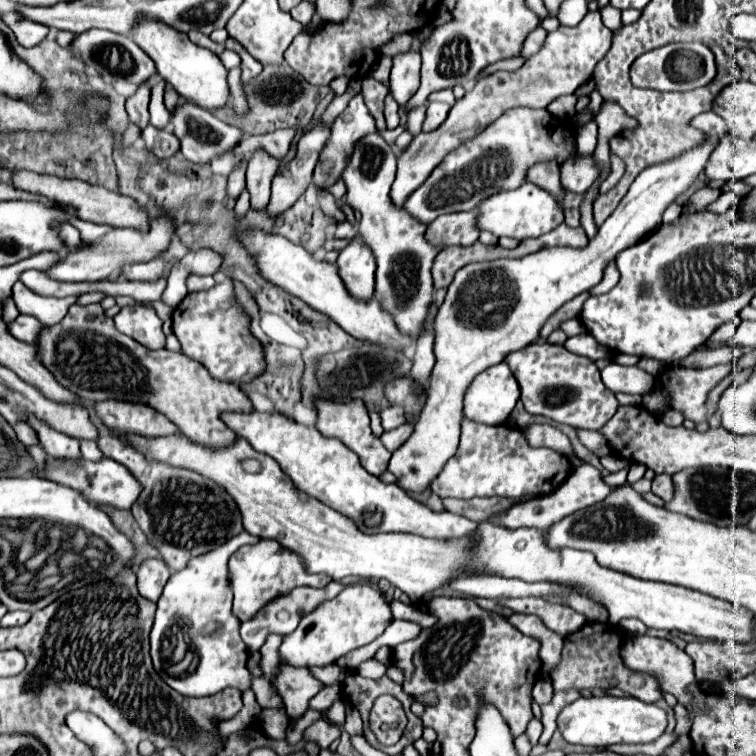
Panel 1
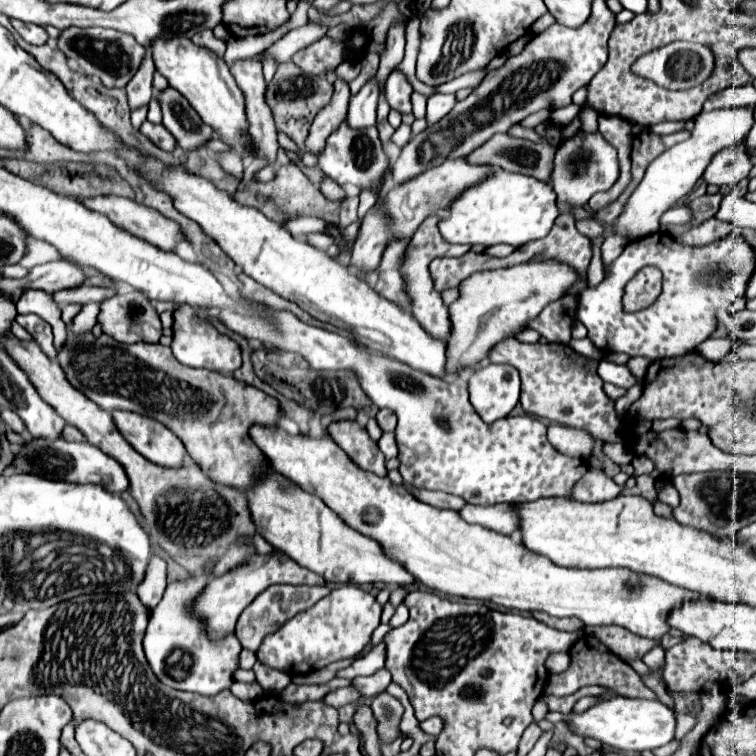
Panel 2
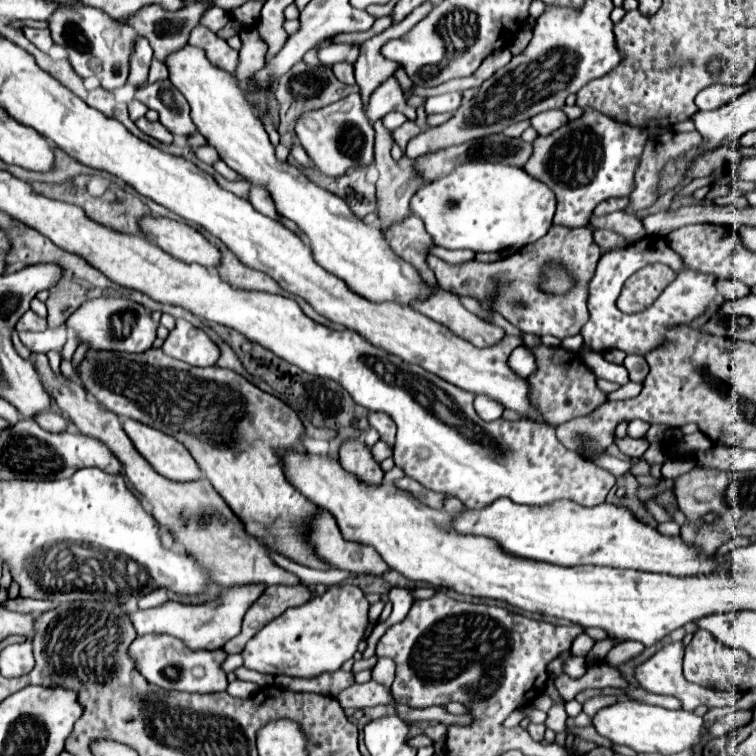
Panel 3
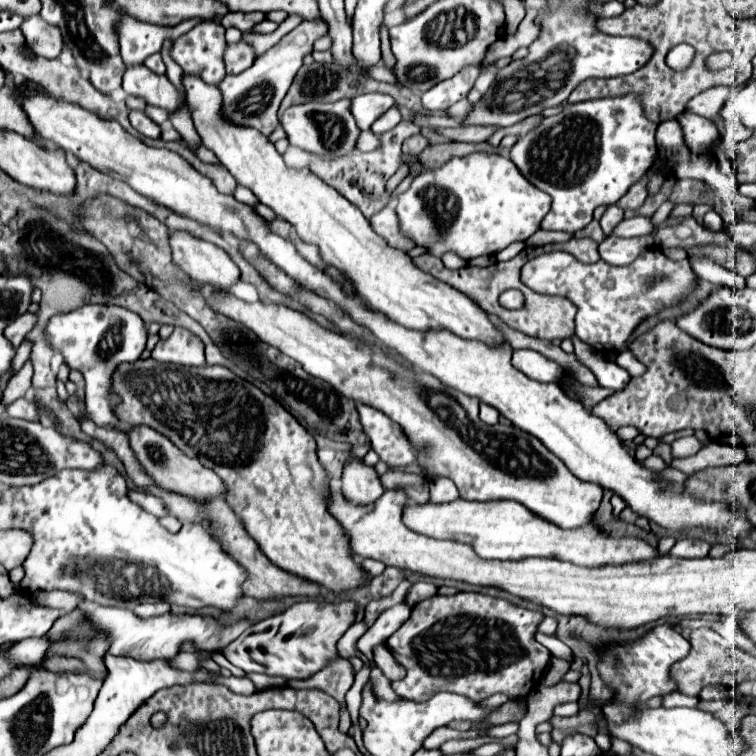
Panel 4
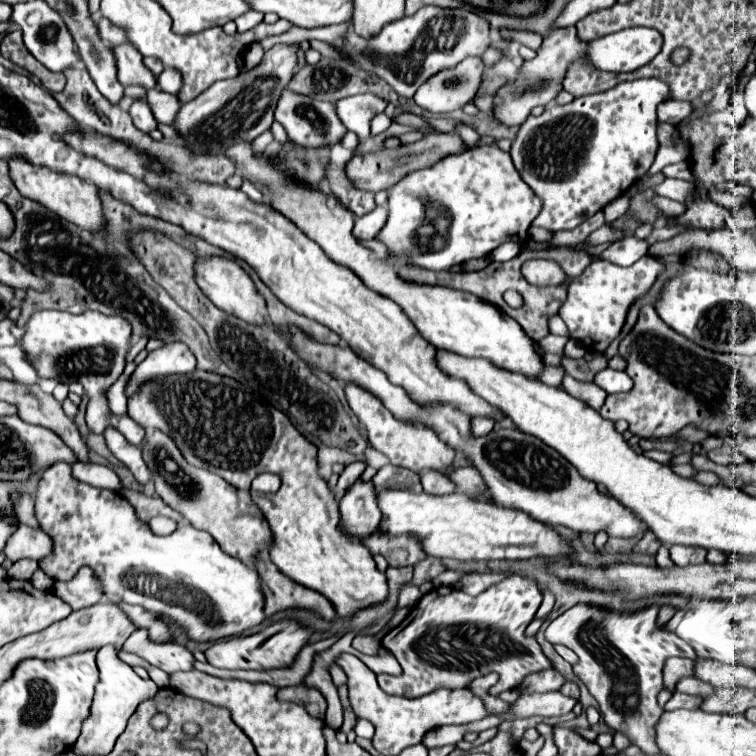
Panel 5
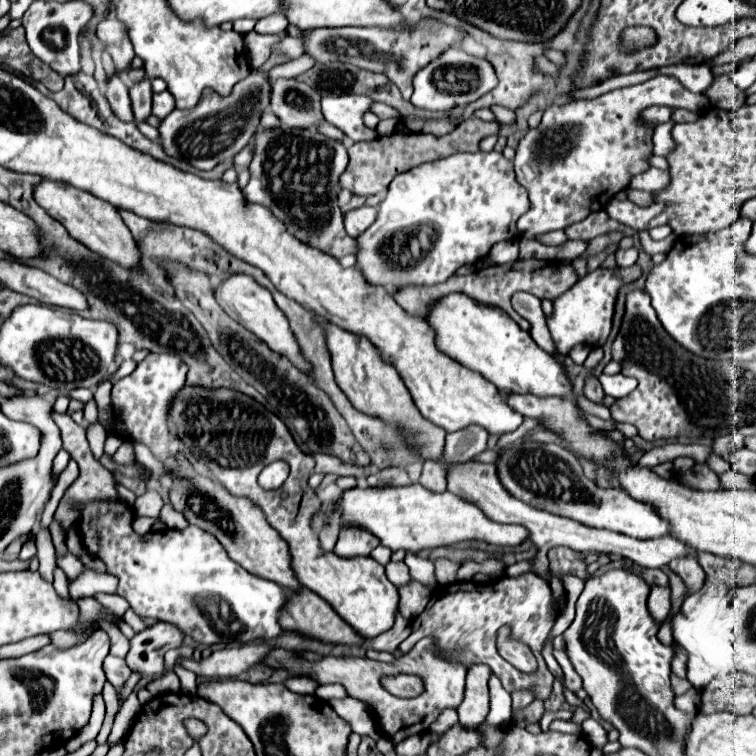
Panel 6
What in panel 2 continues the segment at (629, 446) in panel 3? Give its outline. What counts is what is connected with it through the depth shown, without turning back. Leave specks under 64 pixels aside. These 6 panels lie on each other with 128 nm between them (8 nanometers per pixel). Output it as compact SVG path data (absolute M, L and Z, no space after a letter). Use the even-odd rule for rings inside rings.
M430 216L428 220L424 220L420 224L420 228L416 230L416 234L412 236L412 242L408 246L408 252L406 252L406 258L404 258L404 264L402 264L402 274L404 274L404 280L406 280L406 292L412 300L412 308L410 308L412 316L416 316L416 320L420 322L420 326L428 334L436 336L438 340L446 340L450 336L448 306L444 306L444 302L440 298L440 292L434 290L430 272L428 272L428 264L430 264L432 258L438 258L438 256L462 256L472 246L470 244L448 244L448 242L444 242L444 238L440 236L440 230L438 230L438 222L440 222L440 216ZM508 338L494 346L494 350L490 352L490 362L502 362L518 368L524 384L520 404L528 414L592 432L592 436L602 442L622 442L620 420L614 408L614 400L606 396L604 382L596 372L598 360L580 356L566 344L522 344Z

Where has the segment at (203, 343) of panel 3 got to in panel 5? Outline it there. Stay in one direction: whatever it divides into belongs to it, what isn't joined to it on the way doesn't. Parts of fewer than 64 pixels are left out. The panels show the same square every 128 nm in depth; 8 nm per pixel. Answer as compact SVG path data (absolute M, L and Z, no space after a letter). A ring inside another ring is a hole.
M184 342L164 344L162 348L150 352L144 362L138 364L136 372L132 374L132 384L126 388L126 396L132 396L140 384L150 378L158 378L164 374L184 374L196 368L196 358L192 356L190 348L184 348Z

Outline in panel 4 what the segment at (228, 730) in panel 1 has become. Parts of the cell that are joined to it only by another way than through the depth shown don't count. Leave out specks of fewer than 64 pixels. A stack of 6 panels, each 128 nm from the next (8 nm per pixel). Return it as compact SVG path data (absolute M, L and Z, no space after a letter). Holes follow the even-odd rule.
M230 676L230 678L222 678L222 684L227 688L230 688L234 694L249 696L256 692L252 680L248 680L248 678L236 678L236 676Z

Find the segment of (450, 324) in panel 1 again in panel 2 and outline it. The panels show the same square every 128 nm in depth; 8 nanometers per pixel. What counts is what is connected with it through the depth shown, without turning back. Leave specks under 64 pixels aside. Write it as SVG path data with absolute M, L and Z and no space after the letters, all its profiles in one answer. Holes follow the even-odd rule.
M730 108L730 110L714 110L714 112L698 114L692 136L668 148L664 154L660 154L654 162L648 164L642 182L636 186L636 190L624 204L624 210L612 224L610 232L626 238L628 242L658 232L660 216L668 208L672 208L682 196L688 196L688 192L692 192L692 188L704 174L708 162L712 160L712 156L722 148L740 144L742 138L750 132L752 124L754 124L754 116L748 108ZM540 260L518 264L510 268L484 270L468 276L458 286L460 296L448 306L452 316L452 332L446 340L446 356L448 356L448 374L458 376L460 372L476 370L484 360L488 360L488 352L506 338L516 338L524 332L550 302L562 298L572 284L582 280L580 274L574 272L572 266L566 266L558 260Z

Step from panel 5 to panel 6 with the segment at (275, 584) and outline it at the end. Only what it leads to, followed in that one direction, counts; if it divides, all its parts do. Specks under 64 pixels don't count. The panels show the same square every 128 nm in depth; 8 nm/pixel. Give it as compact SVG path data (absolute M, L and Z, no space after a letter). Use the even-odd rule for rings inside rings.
M300 588L300 592L292 592L280 610L280 624L286 630L296 630L302 632L310 638L322 640L322 642L334 642L334 644L362 644L362 638L352 630L350 624L346 624L334 610L332 606L322 600L318 594L310 592L308 588Z

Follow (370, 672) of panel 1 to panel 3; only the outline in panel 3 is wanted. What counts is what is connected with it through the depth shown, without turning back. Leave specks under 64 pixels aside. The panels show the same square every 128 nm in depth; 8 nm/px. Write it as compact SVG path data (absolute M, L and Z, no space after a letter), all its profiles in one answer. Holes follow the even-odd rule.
M380 658L378 664L372 670L372 680L384 684L386 688L392 684L394 680L394 662L390 658Z

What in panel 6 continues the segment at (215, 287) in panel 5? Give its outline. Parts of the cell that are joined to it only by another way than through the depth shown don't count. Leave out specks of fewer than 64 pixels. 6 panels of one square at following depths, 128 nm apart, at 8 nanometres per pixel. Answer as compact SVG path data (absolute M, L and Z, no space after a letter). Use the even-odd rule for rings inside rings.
M232 274L228 276L228 280L222 280L216 288L214 288L214 296L216 302L220 304L220 308L224 308L224 312L228 316L232 316L238 324L242 324L244 328L248 328L250 332L254 332L260 340L264 340L274 352L284 354L292 360L292 364L296 364L302 372L310 372L310 364L300 356L300 348L296 344L296 338L288 326L286 316L282 314L282 310L274 304L270 292L266 288L262 288L256 280L252 280L252 276L242 276L242 274Z

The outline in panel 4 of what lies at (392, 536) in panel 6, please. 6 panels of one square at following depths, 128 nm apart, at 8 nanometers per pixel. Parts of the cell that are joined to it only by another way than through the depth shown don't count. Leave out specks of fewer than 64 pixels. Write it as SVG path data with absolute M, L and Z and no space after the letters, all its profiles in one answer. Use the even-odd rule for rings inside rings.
M412 500L404 508L404 524L420 534L442 540L456 540L470 544L480 558L488 560L522 560L522 558L556 558L568 560L572 564L598 568L598 566L622 566L628 562L650 562L660 556L658 548L648 542L624 536L612 538L604 534L596 524L594 516L588 524L580 528L564 530L556 524L548 524L548 520L540 520L536 514L528 512L528 508L516 504L514 500L492 500L492 502L468 502L454 500L448 504L414 504Z

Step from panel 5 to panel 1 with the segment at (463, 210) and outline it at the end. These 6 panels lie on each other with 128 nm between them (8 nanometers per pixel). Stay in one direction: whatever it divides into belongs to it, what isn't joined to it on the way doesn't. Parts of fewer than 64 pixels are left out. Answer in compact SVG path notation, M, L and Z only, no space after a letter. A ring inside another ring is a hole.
M524 182L516 190L490 196L488 200L484 200L478 206L478 212L480 212L480 218L478 218L480 230L490 230L498 238L500 236L512 236L516 240L538 238L538 236L554 230L556 226L560 226L564 222L562 208L556 204L554 196L550 196L548 192L544 192L542 188L538 188L532 182Z

